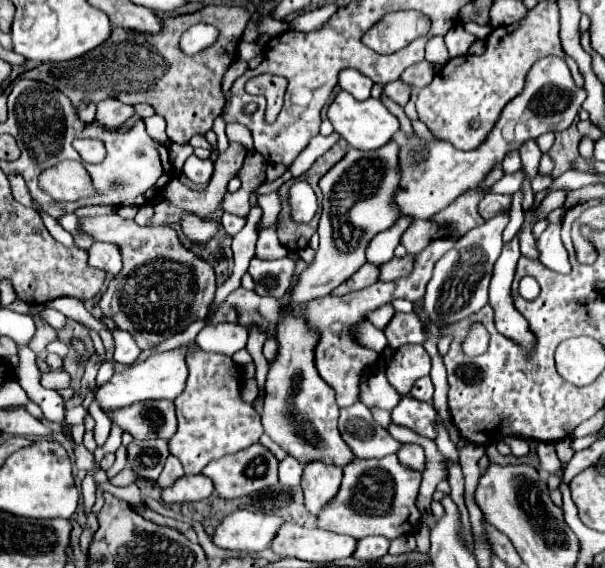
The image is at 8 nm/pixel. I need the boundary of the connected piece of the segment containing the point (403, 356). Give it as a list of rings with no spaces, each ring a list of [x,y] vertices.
[[[403,345],[387,365],[387,379],[403,395],[409,393],[417,379],[429,375],[429,367],[429,355],[421,345]]]

